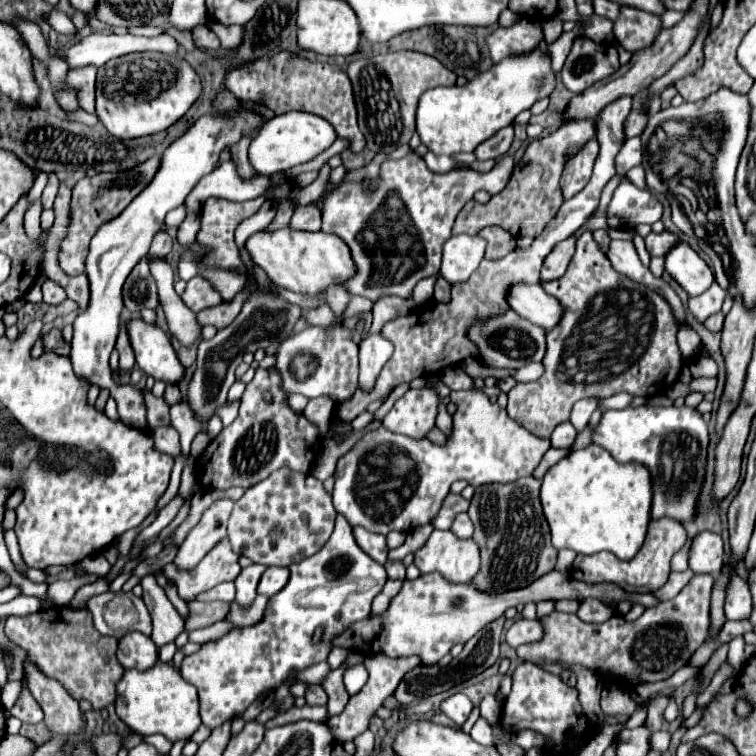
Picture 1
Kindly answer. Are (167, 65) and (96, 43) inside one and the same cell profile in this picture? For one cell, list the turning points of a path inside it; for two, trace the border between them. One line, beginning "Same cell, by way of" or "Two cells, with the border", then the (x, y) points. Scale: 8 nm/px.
Two cells, with the border (97, 69), (105, 66), (113, 59), (121, 58), (131, 53), (154, 51), (161, 52), (162, 54), (178, 55)

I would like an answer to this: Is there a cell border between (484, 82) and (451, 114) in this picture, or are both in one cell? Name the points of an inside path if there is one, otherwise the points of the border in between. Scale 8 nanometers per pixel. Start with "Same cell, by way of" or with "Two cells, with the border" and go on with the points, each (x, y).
Same cell, by way of (461, 113)

